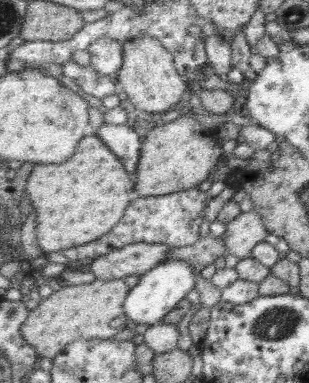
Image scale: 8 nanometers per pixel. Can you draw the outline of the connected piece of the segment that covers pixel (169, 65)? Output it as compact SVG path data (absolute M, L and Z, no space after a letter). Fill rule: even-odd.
M144 33L125 44L125 63L118 74L122 90L129 94L129 100L136 109L160 116L176 108L182 102L188 88L194 84L181 75L176 56L157 37Z

